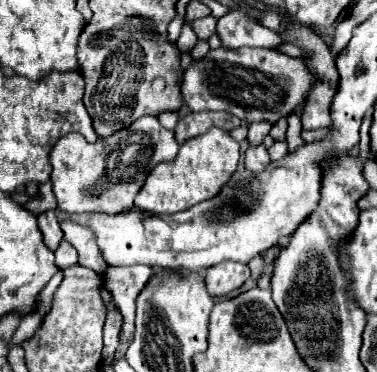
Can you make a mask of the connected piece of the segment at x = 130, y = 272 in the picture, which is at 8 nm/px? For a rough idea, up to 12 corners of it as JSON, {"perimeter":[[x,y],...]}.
{"perimeter":[[152,268],[106,270],[106,288],[124,316],[116,356],[124,356],[134,336],[134,308]]}

